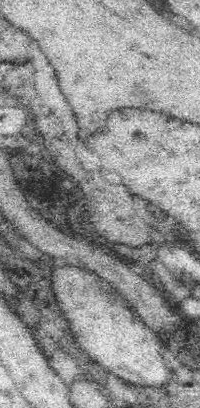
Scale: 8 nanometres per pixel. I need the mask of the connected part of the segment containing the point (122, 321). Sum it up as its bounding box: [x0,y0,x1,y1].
[52,265,172,389]

